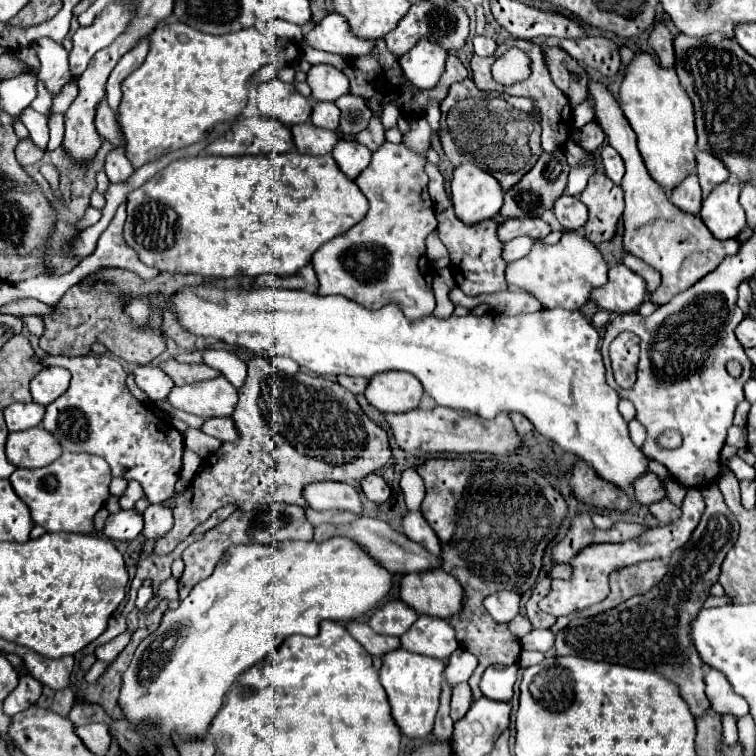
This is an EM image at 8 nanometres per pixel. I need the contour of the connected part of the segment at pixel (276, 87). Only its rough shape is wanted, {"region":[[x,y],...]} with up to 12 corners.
{"region":[[278,78],[258,86],[262,116],[288,126],[312,112],[294,84]]}

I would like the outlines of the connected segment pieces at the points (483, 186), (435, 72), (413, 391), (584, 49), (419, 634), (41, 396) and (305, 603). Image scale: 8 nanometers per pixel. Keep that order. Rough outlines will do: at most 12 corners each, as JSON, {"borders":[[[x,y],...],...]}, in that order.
{"borders":[[[476,164],[452,178],[456,216],[474,226],[492,220],[502,188]],[[428,38],[400,58],[404,78],[432,90],[448,52]],[[408,372],[370,378],[366,400],[386,414],[414,410],[420,382]],[[602,36],[562,40],[586,68],[612,78],[620,70],[618,46]],[[420,616],[400,640],[404,650],[448,660],[458,648],[452,626]],[[42,368],[30,382],[32,400],[48,406],[70,386],[64,368]],[[358,542],[230,546],[138,644],[118,702],[202,738],[238,674],[374,610]]]}

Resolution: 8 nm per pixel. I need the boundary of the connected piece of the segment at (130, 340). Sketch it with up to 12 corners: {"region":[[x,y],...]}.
{"region":[[100,270],[44,316],[46,354],[86,356],[94,342],[132,364],[166,346],[122,314],[120,296],[148,294],[126,270]]}

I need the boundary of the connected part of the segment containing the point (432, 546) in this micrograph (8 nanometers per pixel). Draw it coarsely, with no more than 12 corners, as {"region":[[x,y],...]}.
{"region":[[408,510],[402,528],[428,552],[440,554],[440,542],[422,512]]}

